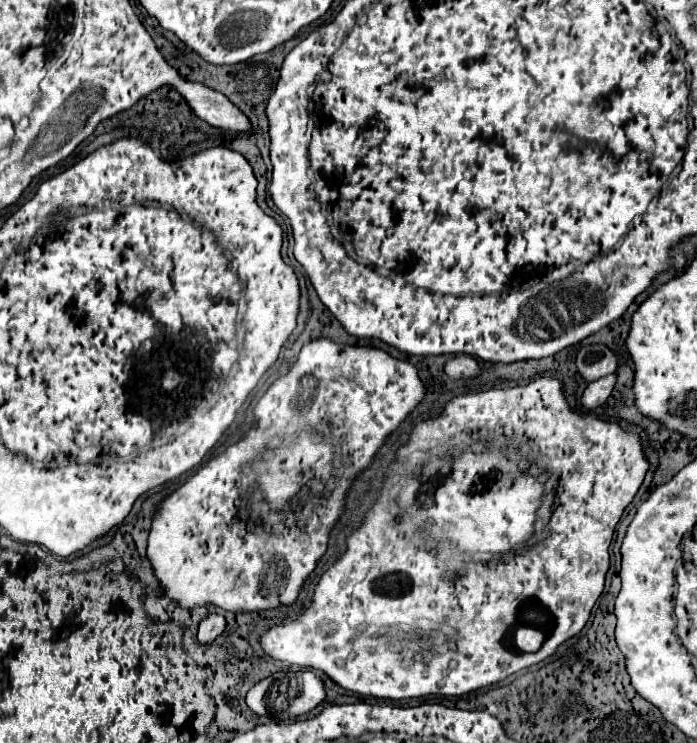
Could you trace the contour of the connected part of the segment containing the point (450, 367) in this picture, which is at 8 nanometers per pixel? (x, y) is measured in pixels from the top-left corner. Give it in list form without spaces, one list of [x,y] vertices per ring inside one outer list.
[[[454,356],[454,358],[446,360],[444,372],[450,378],[470,378],[480,372],[480,366],[476,364],[476,360],[472,356]]]

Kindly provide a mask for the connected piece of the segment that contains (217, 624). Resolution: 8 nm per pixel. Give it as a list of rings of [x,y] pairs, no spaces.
[[[208,614],[198,628],[198,640],[202,644],[210,644],[212,640],[216,640],[216,636],[220,636],[226,630],[226,622],[222,614]]]

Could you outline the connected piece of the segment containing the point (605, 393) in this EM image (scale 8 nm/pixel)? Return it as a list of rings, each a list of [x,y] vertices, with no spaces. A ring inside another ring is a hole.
[[[610,374],[610,376],[604,376],[600,380],[590,382],[586,392],[584,392],[584,396],[582,396],[582,406],[586,410],[594,410],[600,404],[604,404],[606,398],[612,394],[614,384],[616,384],[616,374]]]

